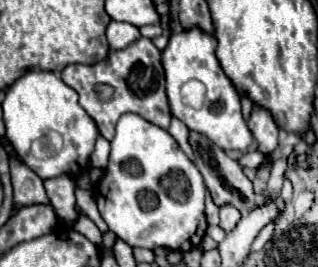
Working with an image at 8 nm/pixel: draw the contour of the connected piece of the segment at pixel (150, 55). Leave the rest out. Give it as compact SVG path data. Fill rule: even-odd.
M140 38L124 50L110 50L106 60L100 60L92 66L70 64L62 70L62 80L78 92L82 108L94 118L100 134L106 140L114 138L116 122L126 112L134 112L134 114L142 116L144 120L148 120L148 122L152 122L164 130L168 130L168 126L170 126L172 114L170 114L170 106L168 106L168 98L166 98L162 52L148 38ZM96 84L114 86L112 100L100 100L94 92Z

